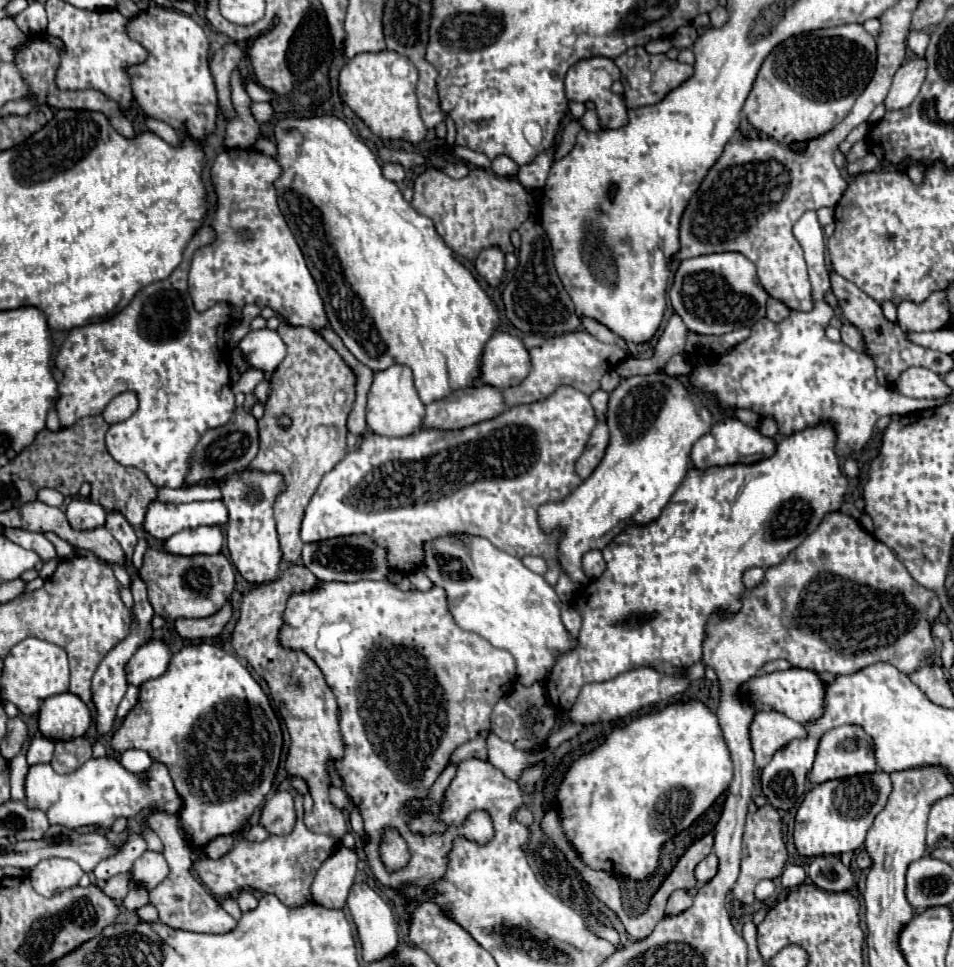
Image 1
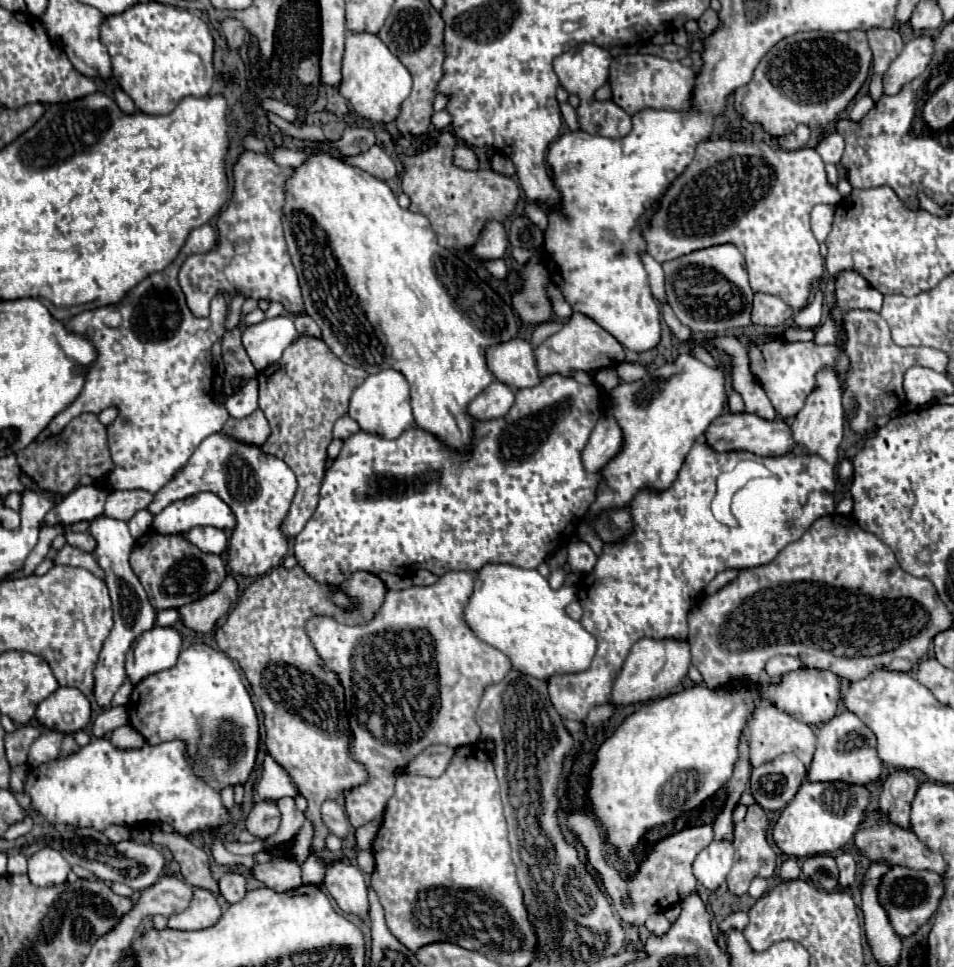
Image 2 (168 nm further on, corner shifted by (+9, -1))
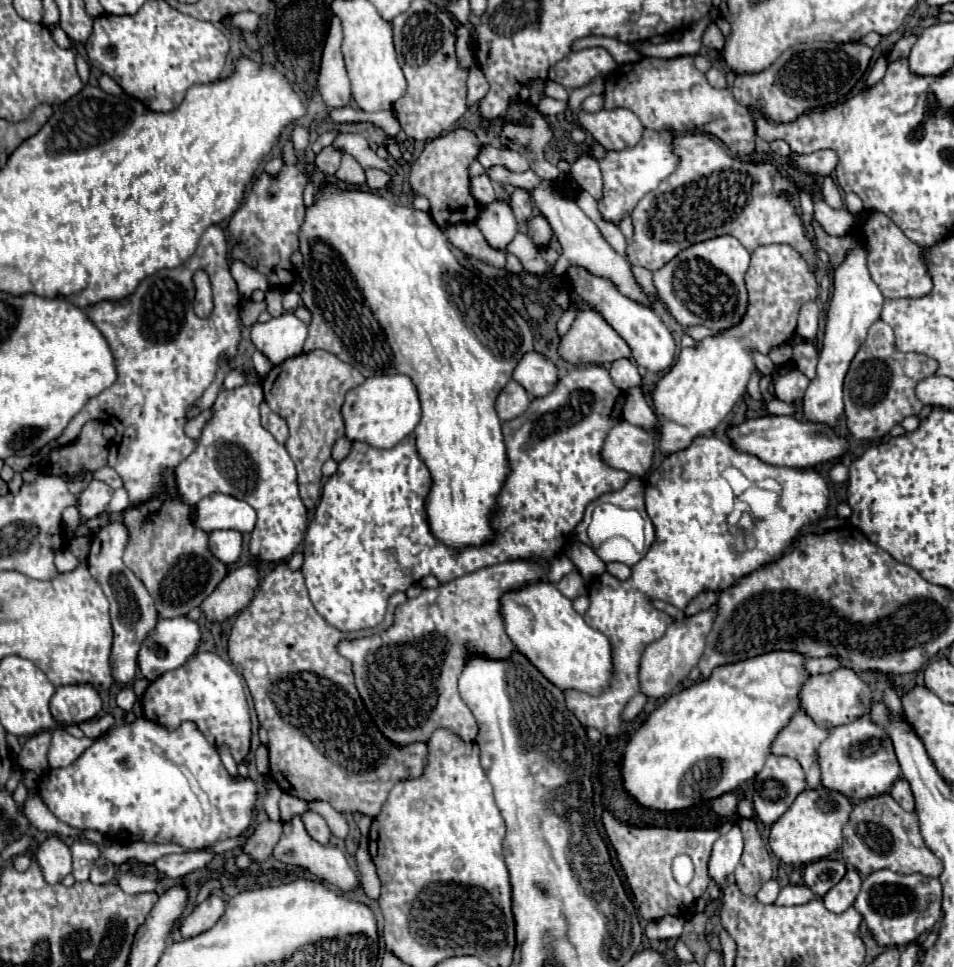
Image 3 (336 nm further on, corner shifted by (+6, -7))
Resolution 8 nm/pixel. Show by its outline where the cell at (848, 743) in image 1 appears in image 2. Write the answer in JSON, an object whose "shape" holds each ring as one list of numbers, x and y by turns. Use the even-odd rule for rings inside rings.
{"shape":[[845,710,831,718,817,730,817,750,809,770,811,782,847,782,867,786,879,780,885,772,885,764,877,756,877,738,853,712]]}

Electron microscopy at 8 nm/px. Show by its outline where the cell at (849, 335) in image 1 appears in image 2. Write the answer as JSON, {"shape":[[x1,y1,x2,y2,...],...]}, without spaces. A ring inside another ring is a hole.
{"shape":[[827,318,821,328,815,332,815,338,813,338,815,344,835,344,837,342,837,328,833,324,831,318]]}

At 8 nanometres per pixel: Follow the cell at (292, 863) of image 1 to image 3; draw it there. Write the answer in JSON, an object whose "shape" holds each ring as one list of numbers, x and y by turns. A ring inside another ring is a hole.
{"shape":[[284,794,280,798,280,818,282,818,282,822,290,822,294,816,302,816,304,812,308,812,306,800,300,800,300,798,288,796,288,794]]}

